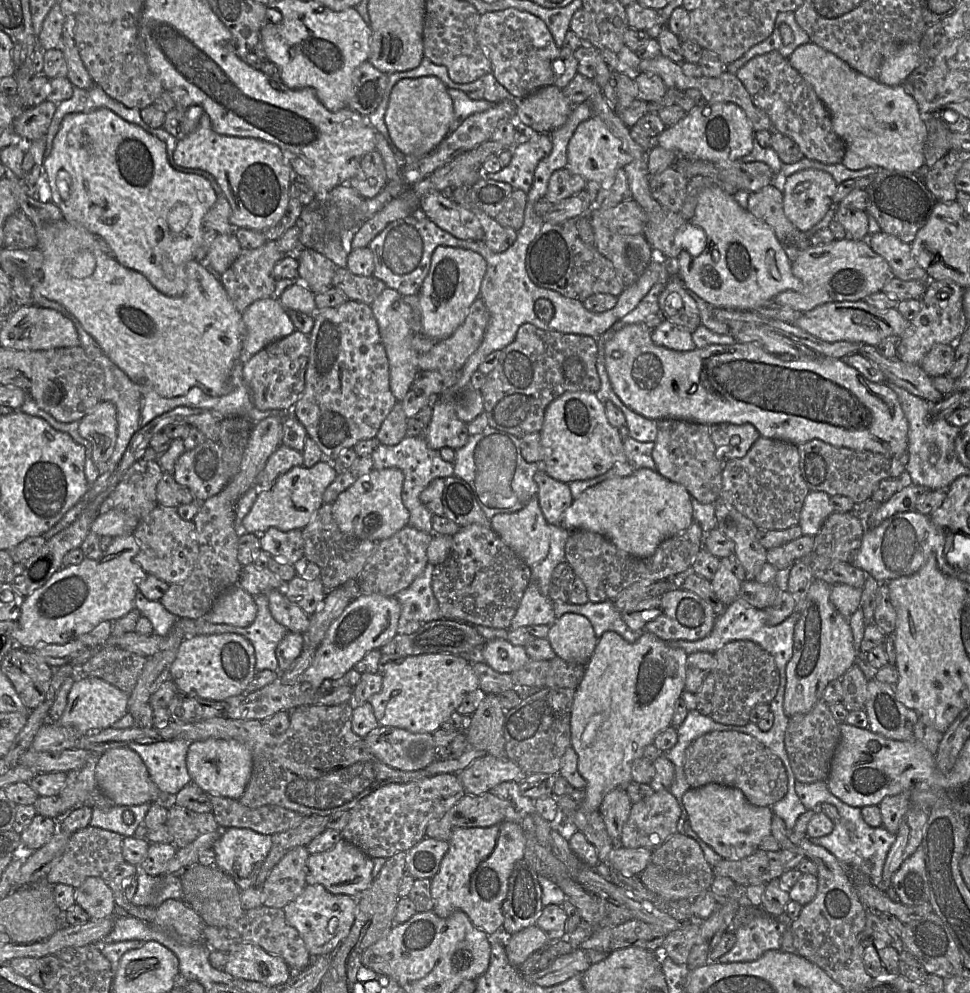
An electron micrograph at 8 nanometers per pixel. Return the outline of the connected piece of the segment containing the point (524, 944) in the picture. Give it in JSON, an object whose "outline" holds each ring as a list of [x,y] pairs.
{"outline":[[[536,924],[531,925],[512,935],[507,935],[505,951],[509,963],[519,967],[530,955],[541,951],[552,940]]]}

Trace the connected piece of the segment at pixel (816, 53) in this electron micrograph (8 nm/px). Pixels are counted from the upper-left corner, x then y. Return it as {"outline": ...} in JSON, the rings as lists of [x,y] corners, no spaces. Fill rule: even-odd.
{"outline":[[[811,42],[796,48],[788,61],[813,87],[829,111],[833,130],[846,145],[841,162],[846,168],[858,170],[874,166],[912,173],[925,165],[926,119],[901,85],[888,86],[864,76],[833,53]]]}

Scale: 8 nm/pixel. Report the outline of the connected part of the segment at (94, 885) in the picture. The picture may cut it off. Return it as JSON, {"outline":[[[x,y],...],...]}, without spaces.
{"outline":[[[88,877],[75,890],[75,903],[87,912],[90,919],[112,916],[116,906],[112,890],[100,877]]]}

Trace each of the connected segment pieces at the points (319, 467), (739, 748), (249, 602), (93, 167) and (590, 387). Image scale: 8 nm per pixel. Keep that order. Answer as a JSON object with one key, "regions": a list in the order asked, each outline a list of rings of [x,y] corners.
{"regions":[[[[320,460],[310,468],[294,466],[282,474],[271,487],[259,489],[250,511],[240,523],[242,532],[262,534],[270,527],[288,532],[303,529],[323,503],[326,488],[334,481],[337,473],[330,460]]],[[[730,730],[712,731],[693,740],[685,750],[684,775],[690,788],[710,783],[737,788],[754,806],[771,807],[788,790],[788,778],[781,759],[754,737]]],[[[236,585],[221,594],[205,619],[213,624],[248,627],[257,614],[257,606],[251,594]]],[[[99,108],[88,113],[69,113],[64,117],[54,138],[51,153],[44,159],[43,168],[44,177],[46,177],[51,191],[51,201],[60,208],[65,220],[81,225],[94,235],[99,235],[105,239],[114,253],[114,258],[121,265],[143,274],[162,294],[179,297],[185,292],[187,286],[186,264],[190,260],[195,260],[195,252],[202,242],[203,218],[216,202],[217,195],[206,178],[193,173],[180,172],[173,168],[169,162],[164,141],[148,133],[140,126],[125,121],[107,108]]],[[[532,324],[521,325],[515,340],[502,350],[500,361],[486,376],[480,390],[489,426],[512,434],[520,440],[528,434],[540,432],[545,410],[553,400],[566,392],[598,392],[601,383],[596,368],[597,353],[597,340],[593,337],[541,330]]]]}

